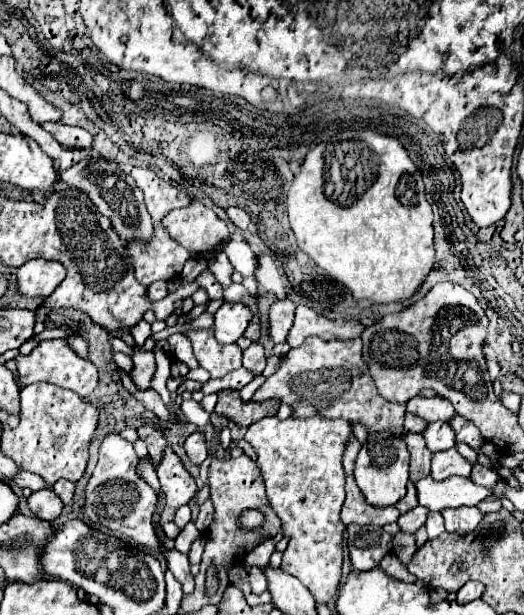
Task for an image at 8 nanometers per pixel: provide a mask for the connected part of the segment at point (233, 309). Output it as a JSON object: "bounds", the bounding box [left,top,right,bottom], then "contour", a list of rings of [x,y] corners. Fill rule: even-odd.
{"bounds":[214,301,250,343],"contour":[[[224,301],[214,315],[214,335],[218,343],[236,343],[250,321],[250,311],[240,303]]]}

